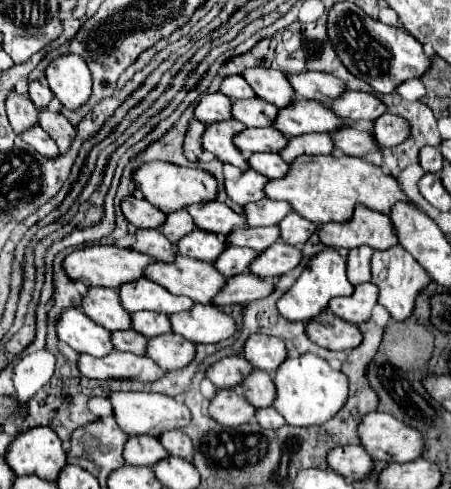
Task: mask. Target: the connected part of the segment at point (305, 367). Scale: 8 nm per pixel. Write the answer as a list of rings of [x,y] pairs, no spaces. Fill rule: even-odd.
[[[303,353],[295,359],[285,359],[281,367],[273,373],[273,383],[277,389],[273,407],[285,417],[289,425],[297,427],[325,423],[343,407],[347,395],[347,377],[341,371],[331,369],[325,359],[313,353]]]

